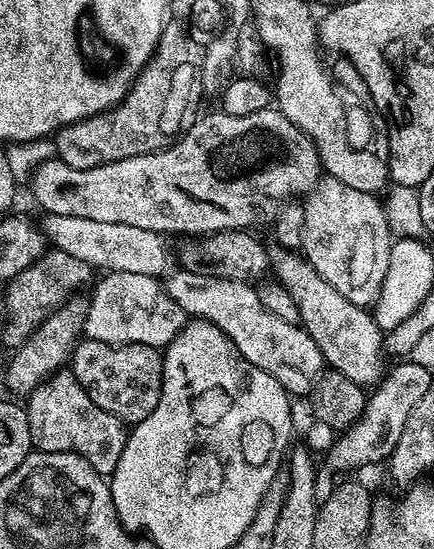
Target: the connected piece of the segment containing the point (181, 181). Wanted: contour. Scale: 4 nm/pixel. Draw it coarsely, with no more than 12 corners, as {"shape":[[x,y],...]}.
{"shape":[[275,108],[205,113],[98,168],[52,156],[41,211],[155,234],[275,223],[322,177]]}

